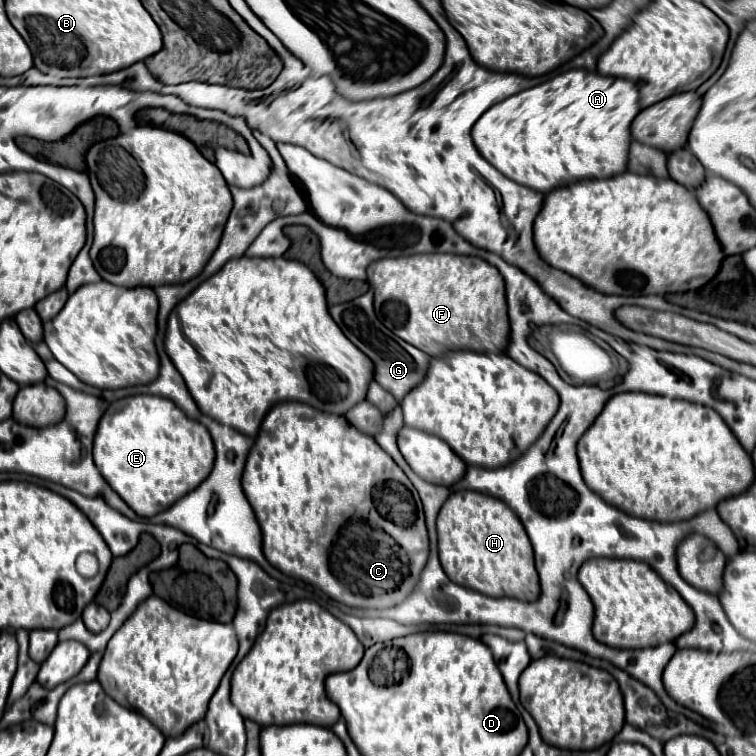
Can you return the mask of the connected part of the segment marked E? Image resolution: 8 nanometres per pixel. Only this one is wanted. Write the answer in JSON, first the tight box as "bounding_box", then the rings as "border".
{"bounding_box":[93,394,215,518],"border":[[[151,394],[119,398],[99,420],[93,460],[107,484],[139,516],[151,518],[191,492],[211,472],[215,450],[203,424],[191,420],[171,400]]]}

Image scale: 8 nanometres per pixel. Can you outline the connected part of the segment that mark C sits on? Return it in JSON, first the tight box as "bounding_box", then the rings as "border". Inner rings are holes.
{"bounding_box":[241,402,429,608],"border":[[[279,402],[279,404],[275,404],[267,412],[267,416],[265,416],[261,428],[259,428],[255,444],[253,444],[249,456],[247,456],[247,464],[245,464],[245,472],[243,472],[241,482],[243,482],[243,492],[245,492],[253,512],[257,516],[261,532],[263,532],[263,554],[283,574],[293,576],[293,578],[301,578],[301,580],[321,588],[333,600],[343,602],[347,606],[357,606],[357,608],[395,606],[397,602],[407,598],[407,594],[415,588],[415,582],[419,580],[419,574],[421,574],[421,570],[427,562],[427,554],[429,554],[429,538],[427,538],[423,508],[421,508],[417,490],[407,480],[403,470],[391,460],[391,456],[385,450],[379,450],[379,444],[373,440],[373,436],[367,436],[367,434],[355,430],[343,416],[323,414],[321,410],[315,410],[315,408],[311,408],[303,402]]]}

